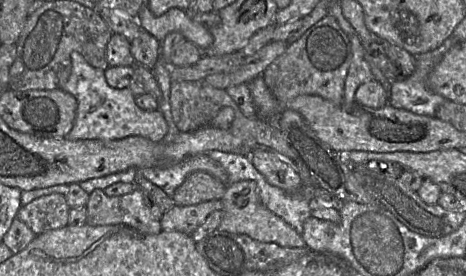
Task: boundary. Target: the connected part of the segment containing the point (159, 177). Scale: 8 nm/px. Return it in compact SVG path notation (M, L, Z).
M208 154L191 156L181 162L138 170L152 184L161 188L169 197L195 171L205 171L228 186L226 170Z

